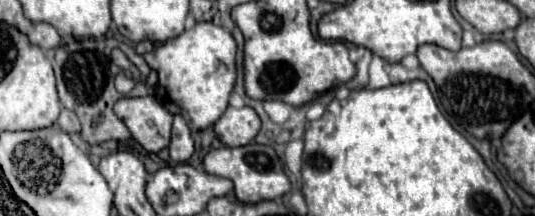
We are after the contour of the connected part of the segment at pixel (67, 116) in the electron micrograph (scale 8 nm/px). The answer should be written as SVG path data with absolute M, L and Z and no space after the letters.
M63 110L63 112L59 114L57 124L59 124L65 132L79 132L79 130L81 130L79 118L77 118L75 112L71 112L71 110Z

